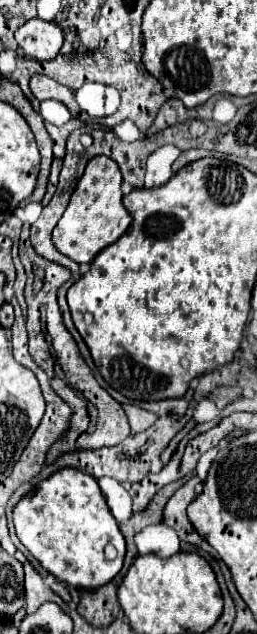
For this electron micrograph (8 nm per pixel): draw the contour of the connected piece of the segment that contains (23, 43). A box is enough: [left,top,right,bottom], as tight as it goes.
[16,18,64,60]

